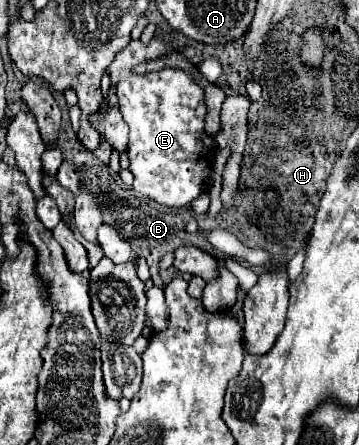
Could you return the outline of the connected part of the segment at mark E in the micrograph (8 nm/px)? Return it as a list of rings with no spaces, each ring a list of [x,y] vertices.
[[[131,40],[129,46],[115,56],[109,72],[111,82],[117,84],[121,96],[119,108],[123,120],[129,126],[127,156],[129,170],[135,176],[133,188],[159,204],[185,206],[207,190],[211,178],[209,168],[213,164],[217,144],[203,128],[203,90],[189,74],[177,68],[163,68],[145,74],[131,72],[135,64],[165,54],[169,54],[169,48],[159,40],[151,40],[149,46],[143,46],[139,40]]]

